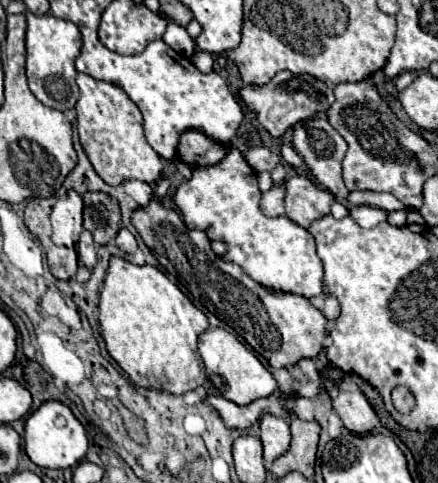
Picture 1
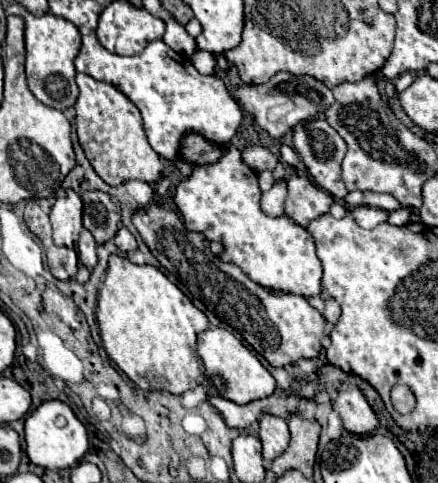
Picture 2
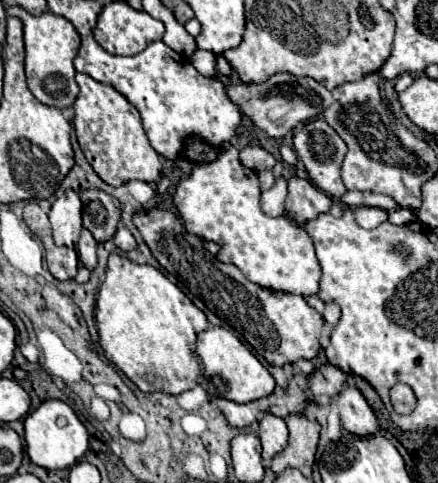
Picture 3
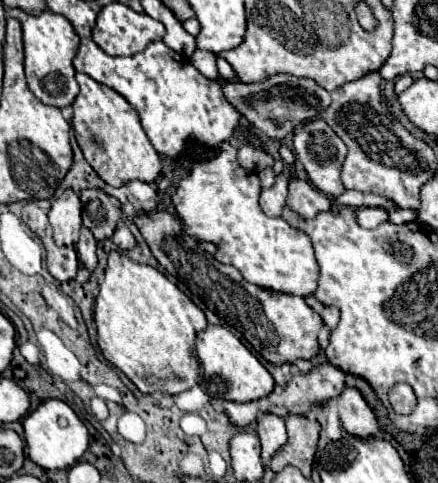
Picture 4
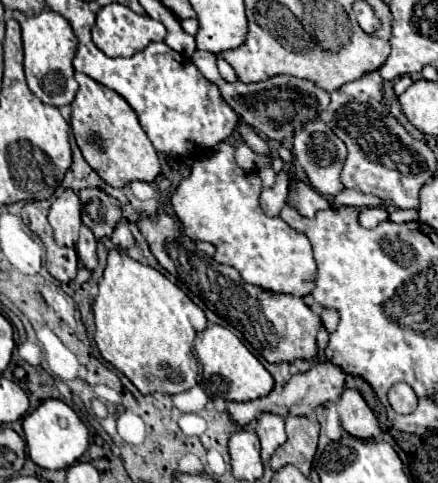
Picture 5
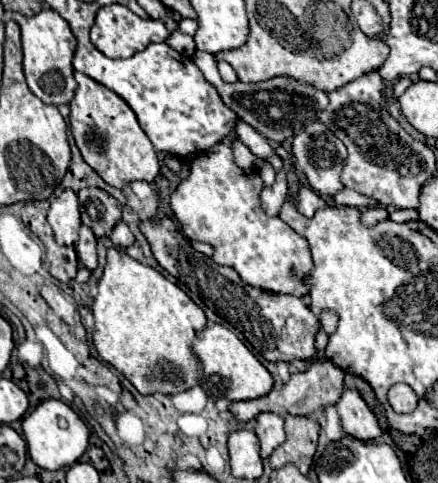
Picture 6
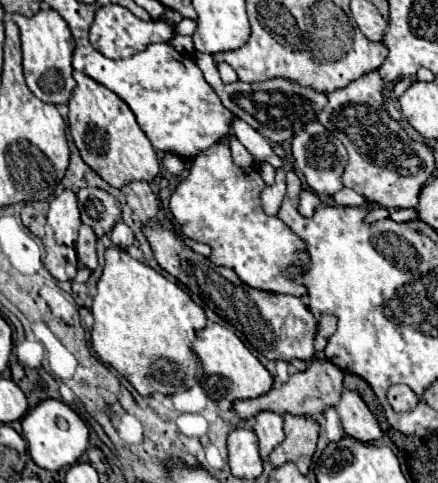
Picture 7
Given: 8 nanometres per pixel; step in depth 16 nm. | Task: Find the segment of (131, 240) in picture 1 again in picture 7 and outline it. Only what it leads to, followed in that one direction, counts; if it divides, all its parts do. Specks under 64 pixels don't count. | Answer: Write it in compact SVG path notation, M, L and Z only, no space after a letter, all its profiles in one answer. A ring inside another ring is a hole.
M120 220L120 222L116 222L116 226L112 228L110 240L112 240L114 246L118 246L118 248L128 248L128 246L132 246L132 242L134 242L134 234L132 234L132 230Z

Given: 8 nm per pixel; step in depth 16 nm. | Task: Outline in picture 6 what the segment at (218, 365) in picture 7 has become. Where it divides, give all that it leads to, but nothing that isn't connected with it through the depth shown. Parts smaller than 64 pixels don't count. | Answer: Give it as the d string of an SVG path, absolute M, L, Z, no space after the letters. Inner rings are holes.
M208 324L202 332L196 334L194 352L200 358L204 368L200 386L212 400L218 400L218 398L224 398L230 402L254 400L254 398L266 396L274 386L274 378L260 364L260 360L242 344L242 340L236 334L232 334L228 328L220 324Z

